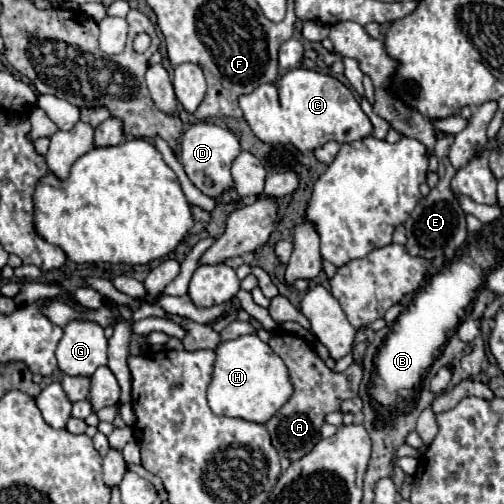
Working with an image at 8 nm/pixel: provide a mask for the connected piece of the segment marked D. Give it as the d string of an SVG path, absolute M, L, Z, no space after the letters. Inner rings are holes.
M208 122L192 124L180 138L180 162L184 170L190 182L210 198L218 198L224 190L234 186L230 176L230 166L240 152L242 148L238 144L238 138L230 130Z

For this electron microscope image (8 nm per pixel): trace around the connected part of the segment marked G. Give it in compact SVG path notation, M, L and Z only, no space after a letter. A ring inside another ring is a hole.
M68 322L64 336L56 348L56 360L68 376L92 376L96 368L106 364L108 342L102 326L94 322Z

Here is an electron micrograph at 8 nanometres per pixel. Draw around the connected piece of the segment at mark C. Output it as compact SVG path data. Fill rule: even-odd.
M292 68L278 86L262 84L252 94L240 98L240 108L252 132L266 144L294 144L300 152L316 150L318 146L336 140L348 144L372 134L372 124L362 112L354 94L330 74L310 68ZM292 124L292 126L290 126ZM302 132L302 134L300 134Z

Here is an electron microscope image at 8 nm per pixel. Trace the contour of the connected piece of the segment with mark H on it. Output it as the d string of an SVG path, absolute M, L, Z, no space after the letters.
M256 334L222 342L216 348L214 376L208 386L208 404L214 414L266 424L268 418L272 418L272 414L276 414L276 410L280 410L280 406L288 402L290 396L292 382L286 364Z

